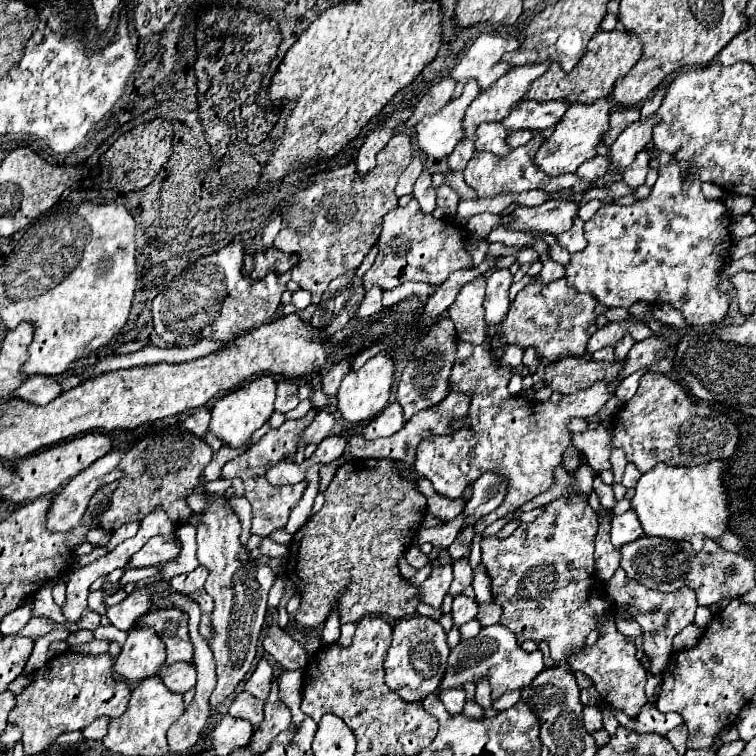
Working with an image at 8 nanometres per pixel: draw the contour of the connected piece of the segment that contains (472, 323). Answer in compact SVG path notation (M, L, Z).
M476 277L472 283L466 283L448 311L448 317L454 321L458 337L462 341L472 341L474 345L482 345L486 341L482 307L484 289L486 281L482 277Z

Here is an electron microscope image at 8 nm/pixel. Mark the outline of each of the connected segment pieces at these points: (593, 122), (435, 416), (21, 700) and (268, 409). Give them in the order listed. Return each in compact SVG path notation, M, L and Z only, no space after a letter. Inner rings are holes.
M596 99L592 105L572 103L560 123L556 125L554 133L544 139L540 151L536 151L536 167L540 167L544 173L556 177L562 173L574 173L586 159L594 157L594 147L598 145L600 137L608 131L608 115L610 115L610 103L608 99Z
M448 393L444 401L436 403L436 407L430 407L430 409L424 409L424 411L416 413L400 431L396 431L396 435L380 437L380 439L374 439L374 441L364 439L362 433L350 435L350 437L348 437L350 453L352 453L352 457L356 457L356 459L394 459L394 461L400 461L400 463L404 463L404 467L410 469L410 473L412 473L414 477L420 477L420 475L416 473L416 469L414 469L418 443L420 443L424 437L428 437L428 435L448 435L448 433L452 433L452 423L466 417L466 413L468 413L468 403L470 403L470 397L468 397L468 395Z
M68 653L66 665L60 665L60 669L52 669L50 663L46 663L46 671L50 675L44 675L44 679L34 673L32 683L24 687L24 691L20 695L16 695L16 707L10 711L8 723L14 727L22 729L22 745L24 745L24 753L26 755L36 755L46 751L62 733L70 733L76 729L84 729L88 727L96 717L106 715L106 717L120 717L126 707L128 707L128 699L130 699L130 685L126 681L116 681L112 677L112 659L110 655L100 655L100 657L90 657L84 653Z
M270 375L258 377L246 385L230 391L228 395L220 397L214 403L208 431L214 437L218 437L222 443L228 443L228 447L234 447L234 449L242 447L250 439L250 435L270 419L270 415L274 411L274 397L276 397L276 381Z

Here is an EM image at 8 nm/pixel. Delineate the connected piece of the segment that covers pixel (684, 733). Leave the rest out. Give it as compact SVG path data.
M680 725L680 727L672 729L666 737L668 737L668 741L676 747L676 751L678 751L680 755L684 755L684 753L686 753L686 737L688 737L688 729L686 729L684 725Z

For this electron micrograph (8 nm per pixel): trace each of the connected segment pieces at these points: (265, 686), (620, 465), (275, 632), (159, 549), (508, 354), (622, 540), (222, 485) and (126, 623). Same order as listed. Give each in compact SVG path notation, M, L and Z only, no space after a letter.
M260 659L256 669L248 677L248 681L244 683L244 691L248 691L250 695L254 695L258 699L266 699L268 689L270 689L270 679L272 679L272 667L266 659Z
M622 447L612 449L610 463L612 463L612 471L614 471L614 481L622 481L622 473L624 473L624 465L626 465L626 453Z
M276 625L270 627L262 645L264 645L264 651L270 653L284 669L288 669L288 671L302 669L304 671L304 667L308 663L308 655L304 651L304 647L298 641L294 641L284 629L280 629Z
M158 535L158 537L148 539L148 543L136 555L132 555L132 559L128 559L126 569L160 565L160 563L166 563L166 561L174 559L178 553L180 553L180 545L176 543L174 537Z
M506 345L502 357L494 357L494 361L496 361L496 365L510 365L510 367L516 367L516 365L520 365L520 361L522 361L522 353L524 353L522 347Z
M630 509L622 515L614 515L612 519L612 545L616 545L618 549L630 541L636 541L638 537L642 537L642 527L636 519L636 513Z
M216 479L216 481L206 481L204 483L204 491L208 495L220 495L220 493L226 493L226 489L232 485L232 481L228 479Z
M136 587L122 603L108 607L108 617L110 621L122 629L128 631L132 629L138 617L142 617L146 611L152 607L152 593L148 587Z

